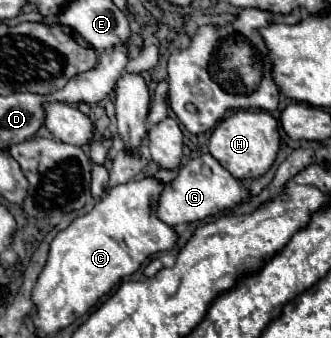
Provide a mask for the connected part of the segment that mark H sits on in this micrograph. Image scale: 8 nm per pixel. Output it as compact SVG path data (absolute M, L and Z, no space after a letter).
M237 111L223 119L209 139L209 153L239 181L261 177L279 151L279 125L267 111Z

